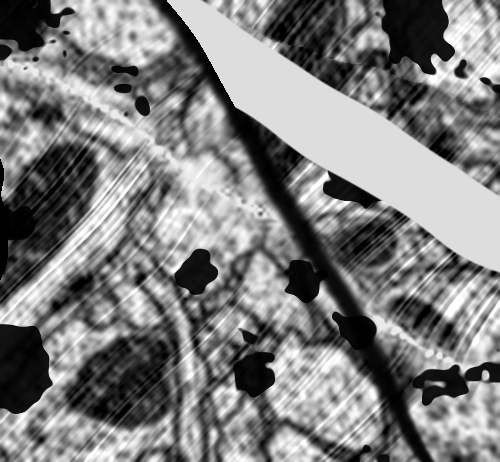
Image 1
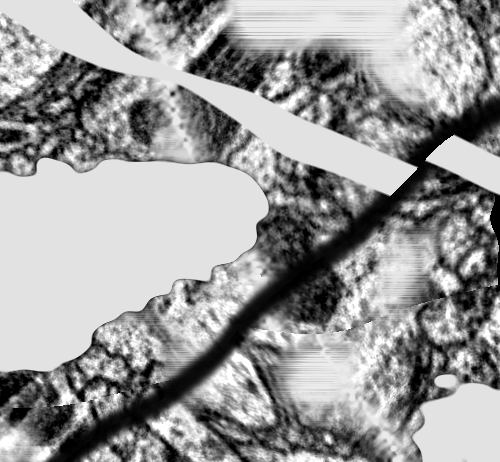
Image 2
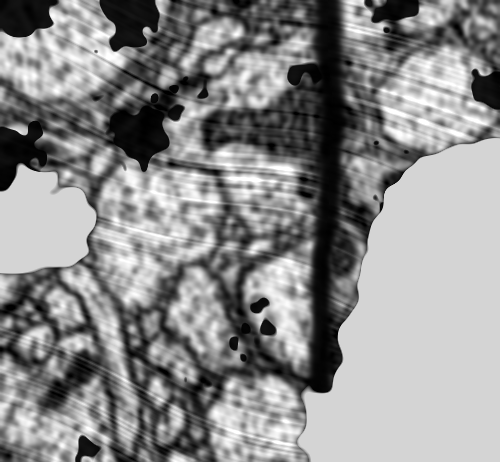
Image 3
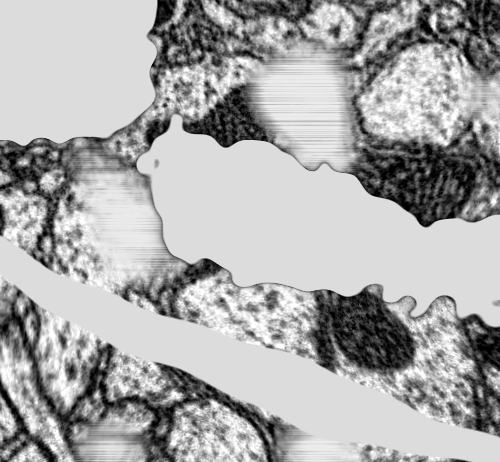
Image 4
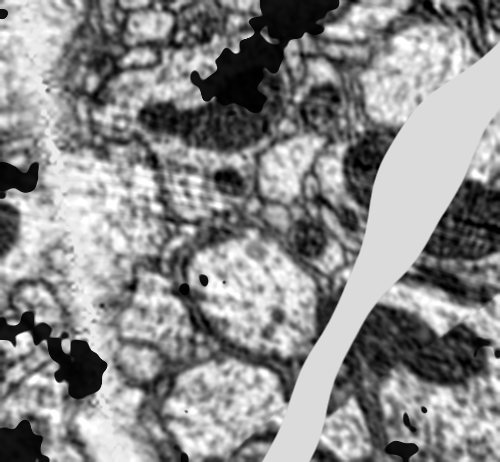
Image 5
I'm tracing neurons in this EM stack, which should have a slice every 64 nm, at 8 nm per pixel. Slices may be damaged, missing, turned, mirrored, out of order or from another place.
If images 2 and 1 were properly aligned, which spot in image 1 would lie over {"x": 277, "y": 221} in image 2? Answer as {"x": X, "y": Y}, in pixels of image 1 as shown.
{"x": 359, "y": 229}

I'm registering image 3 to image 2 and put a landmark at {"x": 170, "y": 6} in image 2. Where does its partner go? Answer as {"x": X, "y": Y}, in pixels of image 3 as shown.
{"x": 270, "y": 34}

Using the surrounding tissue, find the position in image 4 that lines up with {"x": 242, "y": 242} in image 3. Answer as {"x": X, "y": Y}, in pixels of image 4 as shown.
{"x": 176, "y": 267}

